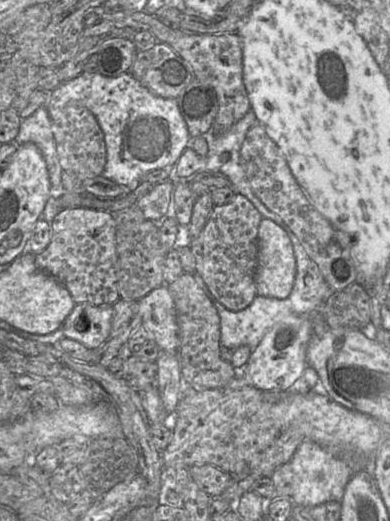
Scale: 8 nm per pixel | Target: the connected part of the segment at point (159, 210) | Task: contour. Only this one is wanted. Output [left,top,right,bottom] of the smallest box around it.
[136,180,173,222]

